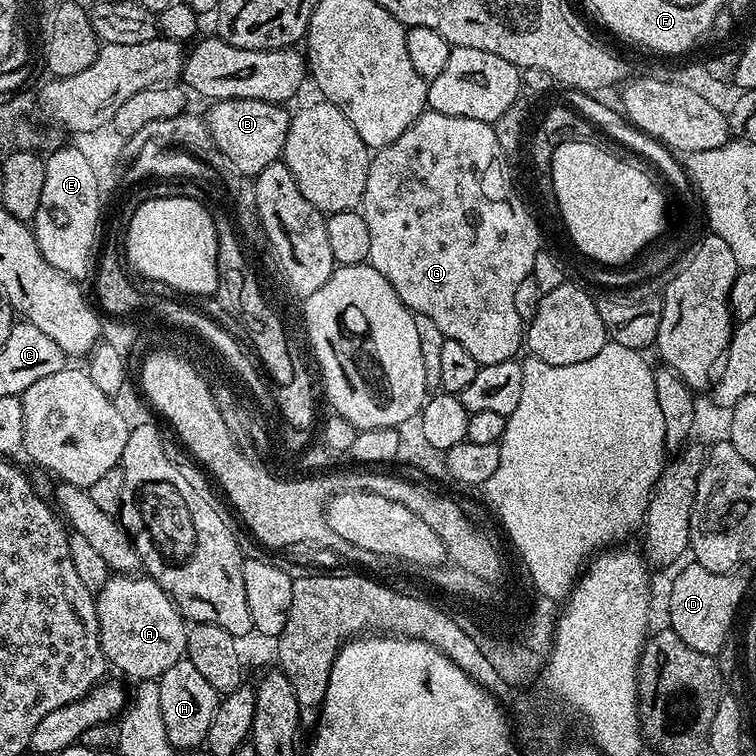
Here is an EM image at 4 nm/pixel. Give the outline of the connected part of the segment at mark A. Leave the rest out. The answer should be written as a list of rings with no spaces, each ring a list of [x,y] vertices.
[[[112,574],[109,575],[106,586],[95,593],[96,597],[96,614],[98,616],[98,630],[100,631],[100,645],[102,646],[102,654],[108,659],[109,665],[113,669],[117,668],[120,672],[125,672],[128,676],[133,676],[133,681],[142,680],[159,681],[162,674],[166,674],[166,670],[170,670],[170,666],[174,666],[174,662],[185,659],[188,650],[188,630],[189,625],[186,623],[184,616],[177,610],[176,604],[166,594],[166,590],[162,590],[162,586],[158,586],[158,582],[154,582],[151,576],[147,574]]]

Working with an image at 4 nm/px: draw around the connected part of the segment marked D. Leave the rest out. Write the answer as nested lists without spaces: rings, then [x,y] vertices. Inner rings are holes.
[[[695,562],[677,574],[668,588],[667,623],[690,646],[707,656],[716,656],[722,650],[723,642],[732,632],[732,623],[736,620],[736,611],[740,608],[740,599],[744,596],[744,580],[739,571],[711,572]]]

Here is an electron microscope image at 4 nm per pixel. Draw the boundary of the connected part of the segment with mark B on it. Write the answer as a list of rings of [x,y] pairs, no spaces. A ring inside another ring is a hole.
[[[217,100],[206,112],[208,129],[214,134],[214,142],[242,174],[255,177],[266,166],[277,163],[284,155],[284,143],[288,133],[289,109],[282,104],[261,100]]]

